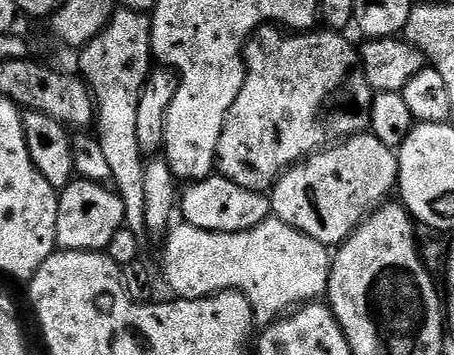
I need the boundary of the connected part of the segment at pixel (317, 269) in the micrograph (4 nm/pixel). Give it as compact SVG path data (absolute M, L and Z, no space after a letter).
M267 219L264 223L239 233L213 233L178 223L165 234L164 240L166 246L162 249L160 277L161 280L162 277L166 280L166 285L174 292L171 294L175 298L195 301L201 297L210 297L213 293L242 293L252 307L255 322L262 327L271 325L303 303L317 302L325 294L330 282L331 250L316 243L316 239L296 231L296 227L277 219Z

